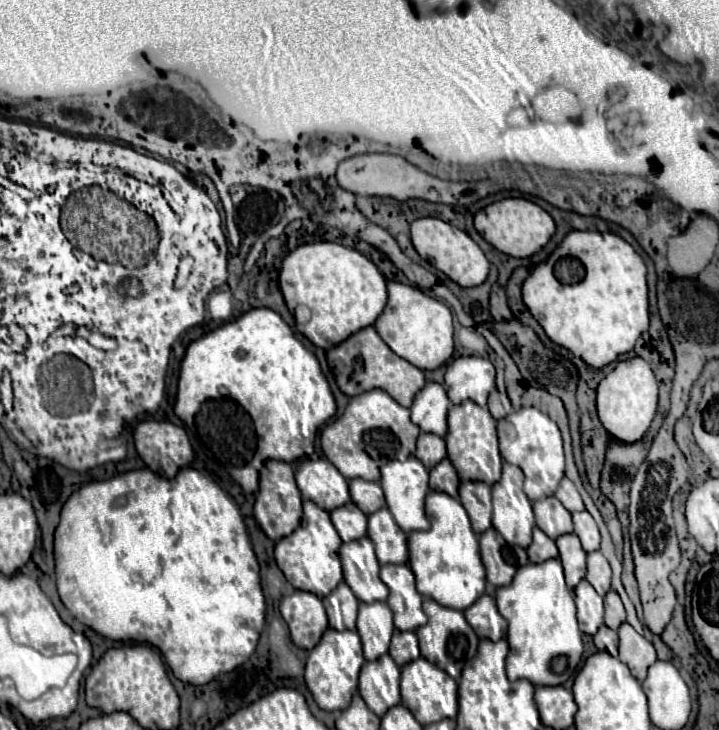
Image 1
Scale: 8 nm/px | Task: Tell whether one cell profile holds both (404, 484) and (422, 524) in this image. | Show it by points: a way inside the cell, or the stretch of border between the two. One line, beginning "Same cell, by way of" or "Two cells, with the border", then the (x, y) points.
Same cell, by way of (397, 496)

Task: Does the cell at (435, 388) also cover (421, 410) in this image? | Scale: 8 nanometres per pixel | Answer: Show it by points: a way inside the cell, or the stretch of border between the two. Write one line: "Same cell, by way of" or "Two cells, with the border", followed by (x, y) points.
Same cell, by way of (424, 404)

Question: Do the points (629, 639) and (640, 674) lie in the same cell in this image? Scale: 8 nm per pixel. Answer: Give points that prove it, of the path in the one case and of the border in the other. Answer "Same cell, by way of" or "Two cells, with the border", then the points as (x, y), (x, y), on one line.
Same cell, by way of (636, 657)

